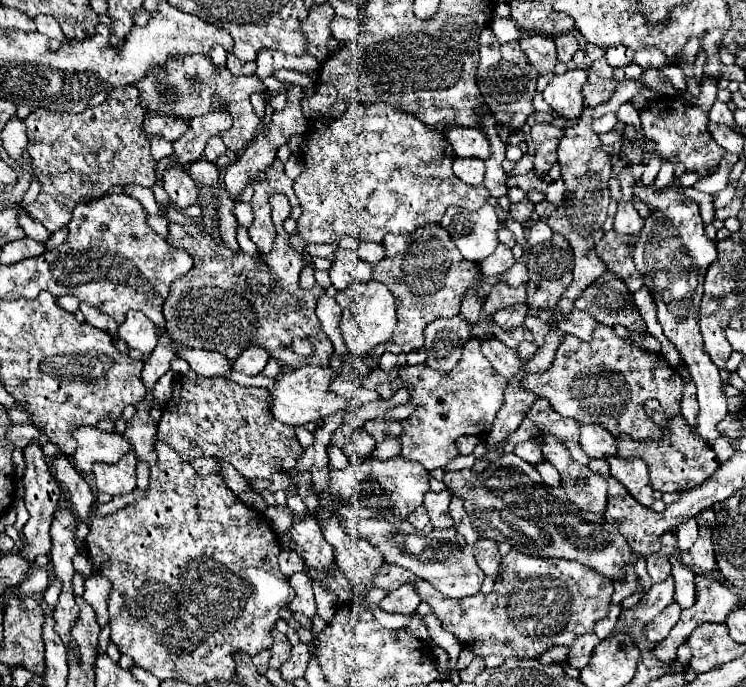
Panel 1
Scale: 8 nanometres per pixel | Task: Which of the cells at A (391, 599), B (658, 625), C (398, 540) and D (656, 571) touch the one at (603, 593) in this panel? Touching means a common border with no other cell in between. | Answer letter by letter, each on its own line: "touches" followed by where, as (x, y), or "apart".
A: touches (411, 583)
B: apart
C: touches (430, 583)
D: apart

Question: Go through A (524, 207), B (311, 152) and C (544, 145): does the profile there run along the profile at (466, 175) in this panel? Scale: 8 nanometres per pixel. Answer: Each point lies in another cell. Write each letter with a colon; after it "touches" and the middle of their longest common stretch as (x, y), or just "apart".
A: apart
B: touches (458, 177)
C: apart

